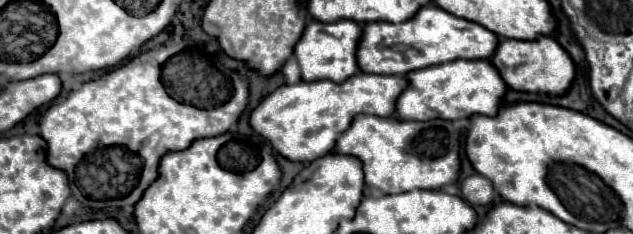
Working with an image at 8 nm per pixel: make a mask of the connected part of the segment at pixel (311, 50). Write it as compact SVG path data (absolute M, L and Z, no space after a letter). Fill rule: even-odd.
M312 21L300 41L294 47L294 57L300 65L302 79L304 81L320 81L320 79L330 79L330 81L346 81L352 77L352 73L358 73L356 65L356 41L360 39L362 27L356 21L336 21L336 23L320 23Z

